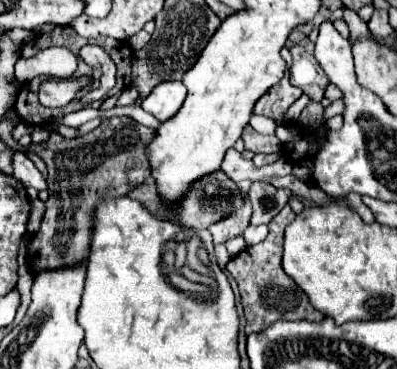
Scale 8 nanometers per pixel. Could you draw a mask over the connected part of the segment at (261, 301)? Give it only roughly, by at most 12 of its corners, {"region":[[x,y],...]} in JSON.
{"region":[[285,206],[261,244],[233,256],[245,334],[277,320],[321,322],[283,272]]}

